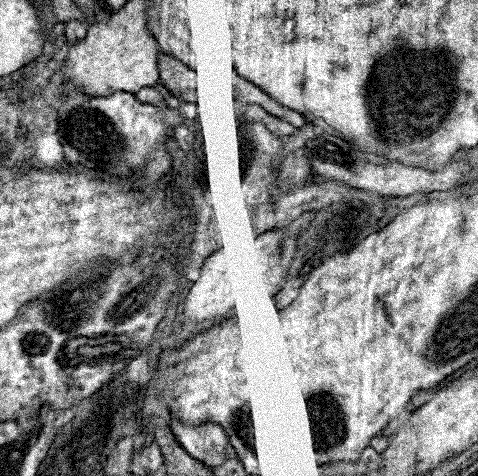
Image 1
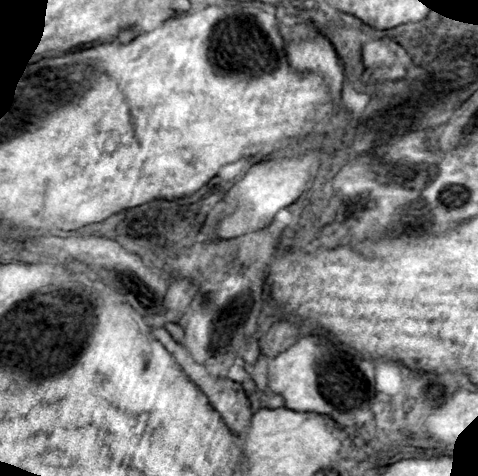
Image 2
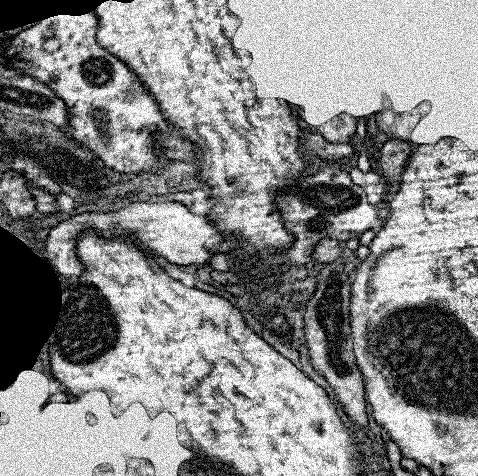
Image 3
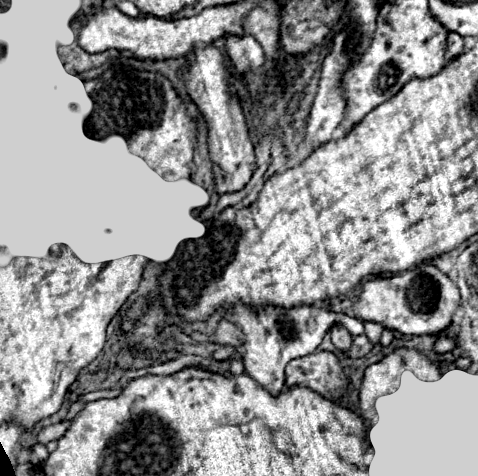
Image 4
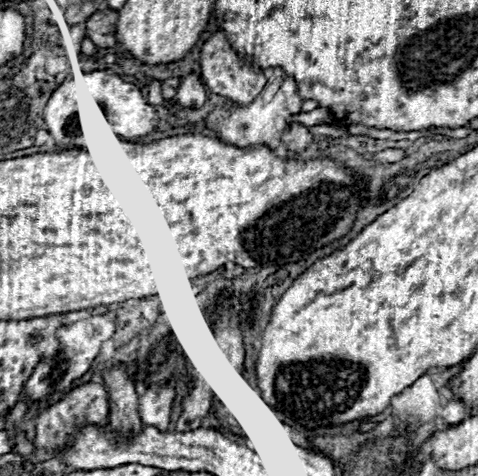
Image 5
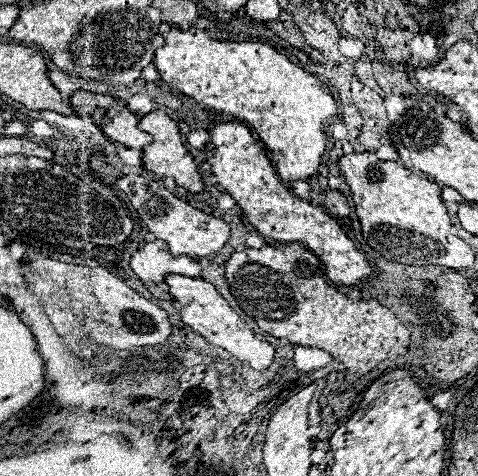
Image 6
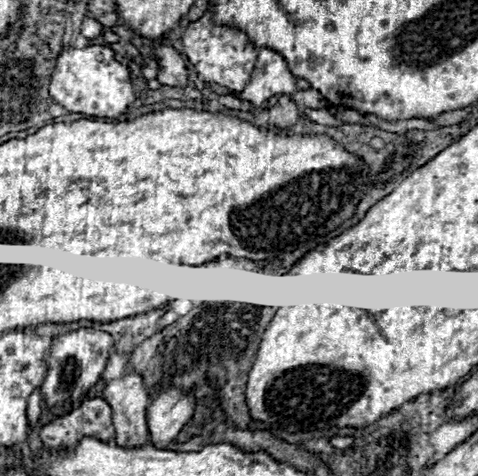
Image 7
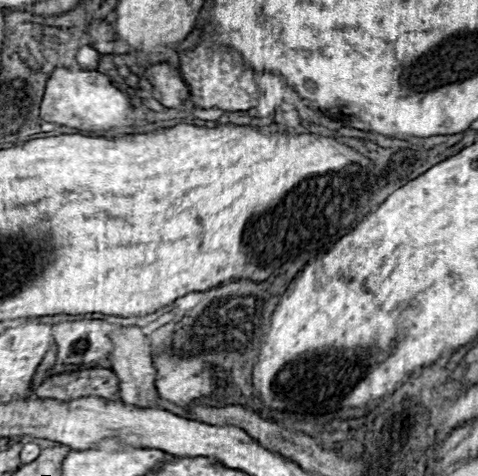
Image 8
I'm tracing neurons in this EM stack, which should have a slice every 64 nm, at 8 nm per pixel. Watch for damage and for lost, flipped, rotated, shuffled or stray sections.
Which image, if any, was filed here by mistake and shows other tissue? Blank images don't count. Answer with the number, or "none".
6

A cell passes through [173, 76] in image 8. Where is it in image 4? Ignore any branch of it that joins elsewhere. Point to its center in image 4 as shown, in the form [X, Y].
[341, 338]

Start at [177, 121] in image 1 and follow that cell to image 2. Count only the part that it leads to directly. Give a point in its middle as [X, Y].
[258, 373]

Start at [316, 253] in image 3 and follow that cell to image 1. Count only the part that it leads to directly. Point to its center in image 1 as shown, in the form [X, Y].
[294, 175]

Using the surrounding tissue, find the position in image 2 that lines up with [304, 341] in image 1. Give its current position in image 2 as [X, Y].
[228, 123]

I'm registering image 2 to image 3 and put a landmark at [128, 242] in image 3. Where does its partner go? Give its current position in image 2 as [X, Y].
[291, 134]

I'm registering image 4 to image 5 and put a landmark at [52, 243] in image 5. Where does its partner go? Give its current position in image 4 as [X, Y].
[401, 176]

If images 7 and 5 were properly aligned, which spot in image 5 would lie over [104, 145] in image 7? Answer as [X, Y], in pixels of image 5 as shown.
[88, 172]

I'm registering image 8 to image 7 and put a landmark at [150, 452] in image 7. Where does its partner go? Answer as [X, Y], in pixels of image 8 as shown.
[162, 416]

